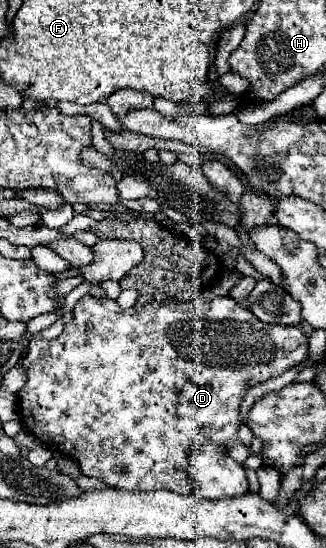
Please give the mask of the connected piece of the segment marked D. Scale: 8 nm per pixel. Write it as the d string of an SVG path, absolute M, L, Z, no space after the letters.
M83 296L73 310L73 320L65 324L63 332L55 340L37 340L33 338L27 346L25 356L21 358L23 368L27 370L27 384L19 390L19 414L25 430L31 432L39 442L49 446L51 450L59 450L63 454L57 456L57 470L69 474L71 478L79 478L81 472L85 476L93 476L97 480L103 480L105 484L121 490L135 490L135 492L153 492L153 490L171 490L177 494L191 494L193 490L183 490L183 480L187 480L187 456L189 446L203 444L205 440L213 440L221 446L225 446L227 440L237 436L237 430L241 426L241 414L239 404L241 398L249 388L253 388L259 382L265 382L273 376L279 376L287 372L289 368L297 366L299 362L309 358L309 338L301 332L301 326L271 326L259 322L249 310L241 308L233 298L213 298L211 302L203 300L191 300L191 302L151 302L141 308L119 308L115 300L111 298L93 298Z

